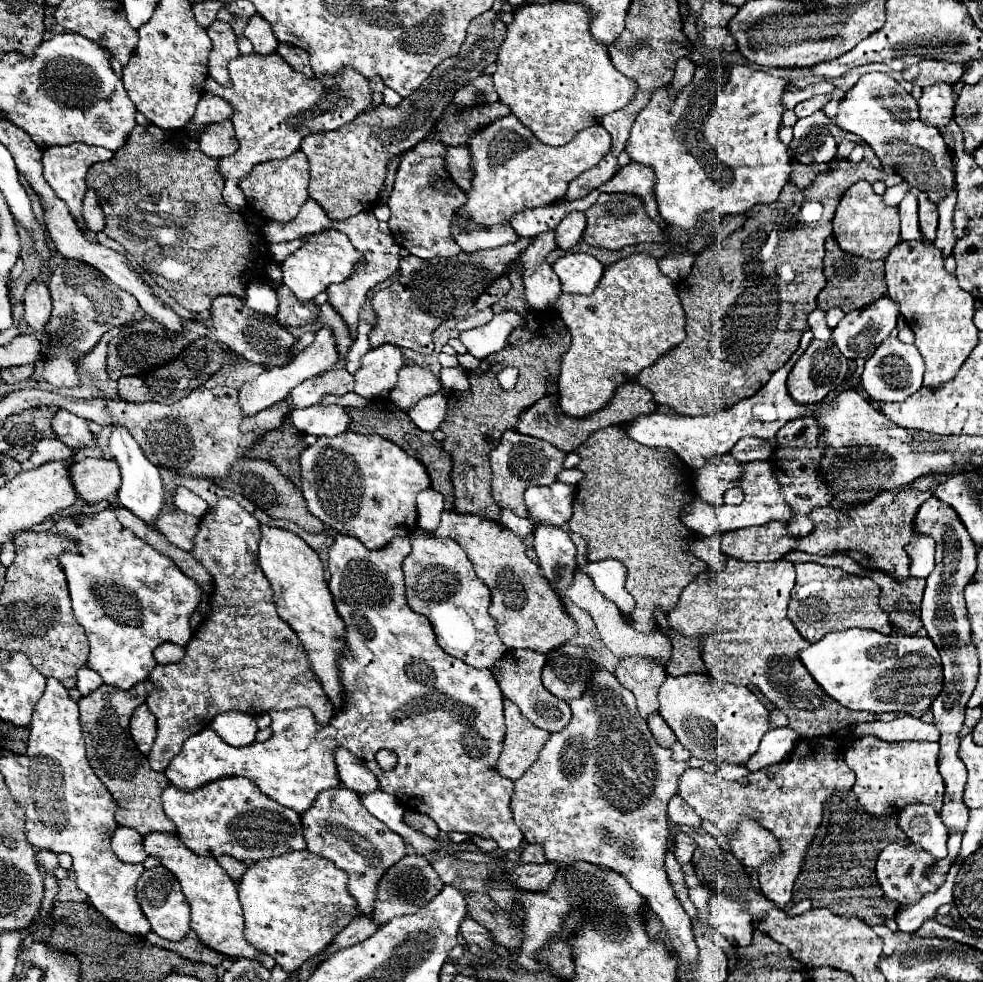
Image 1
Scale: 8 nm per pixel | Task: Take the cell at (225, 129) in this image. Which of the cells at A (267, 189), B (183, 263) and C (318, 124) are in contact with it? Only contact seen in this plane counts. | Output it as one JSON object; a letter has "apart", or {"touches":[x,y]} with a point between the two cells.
{"A":"apart","B":{"touches":[204,153]},"C":{"touches":[236,138]}}

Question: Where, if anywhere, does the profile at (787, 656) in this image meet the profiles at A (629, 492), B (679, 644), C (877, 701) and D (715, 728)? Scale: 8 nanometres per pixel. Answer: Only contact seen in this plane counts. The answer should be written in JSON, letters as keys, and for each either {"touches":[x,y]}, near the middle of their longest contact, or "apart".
{"A":{"touches":[682,591]},"B":{"touches":[699,646]},"C":{"touches":[820,685]},"D":{"touches":[735,684]}}

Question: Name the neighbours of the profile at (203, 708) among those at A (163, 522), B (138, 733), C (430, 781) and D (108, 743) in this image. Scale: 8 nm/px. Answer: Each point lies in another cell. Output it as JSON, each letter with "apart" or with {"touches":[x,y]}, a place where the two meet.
{"A":{"touches":[194,535]},"B":{"touches":[156,725]},"C":{"touches":[205,728]},"D":{"touches":[151,766]}}

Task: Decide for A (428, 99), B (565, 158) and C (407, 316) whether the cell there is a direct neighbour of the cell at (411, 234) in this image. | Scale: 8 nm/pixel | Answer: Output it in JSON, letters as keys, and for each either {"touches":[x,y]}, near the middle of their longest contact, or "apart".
{"A":{"touches":[416,144]},"B":{"touches":[453,222]},"C":{"touches":[435,256]}}

